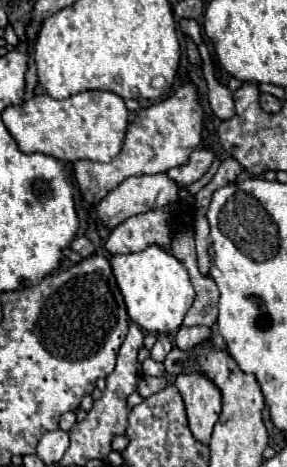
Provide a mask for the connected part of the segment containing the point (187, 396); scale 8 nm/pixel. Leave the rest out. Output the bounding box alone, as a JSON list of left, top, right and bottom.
[176,373,220,445]

